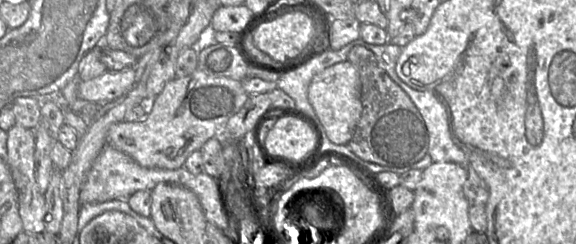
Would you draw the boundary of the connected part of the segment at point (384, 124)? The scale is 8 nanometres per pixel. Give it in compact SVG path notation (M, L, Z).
M357 45L347 56L357 69L361 82L362 112L347 147L360 159L386 167L411 166L428 153L428 134L417 107L380 67L376 56Z

